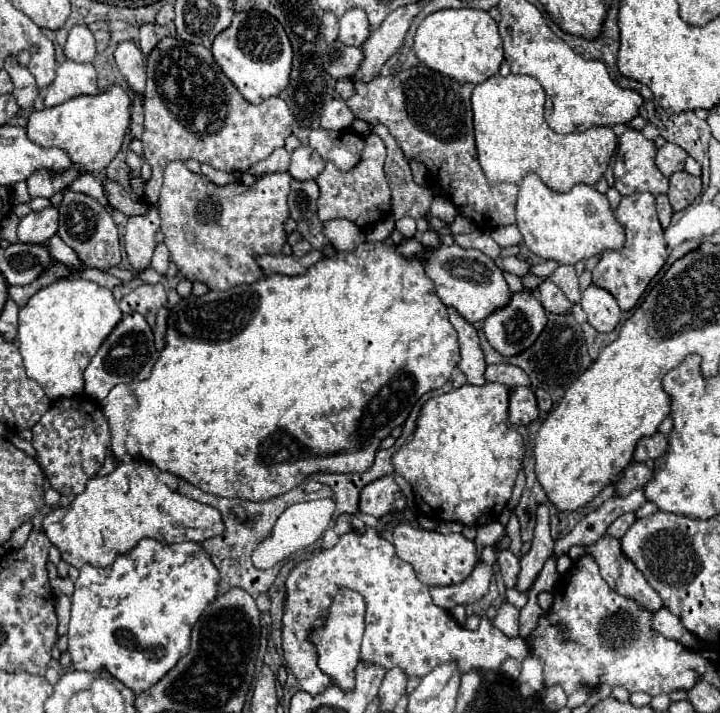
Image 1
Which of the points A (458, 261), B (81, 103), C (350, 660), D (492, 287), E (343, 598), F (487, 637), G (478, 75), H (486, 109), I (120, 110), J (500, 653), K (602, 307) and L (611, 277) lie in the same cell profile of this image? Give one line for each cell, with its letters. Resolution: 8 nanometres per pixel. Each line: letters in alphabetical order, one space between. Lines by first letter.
A D
B I
C E
F J
G
H
K
L

